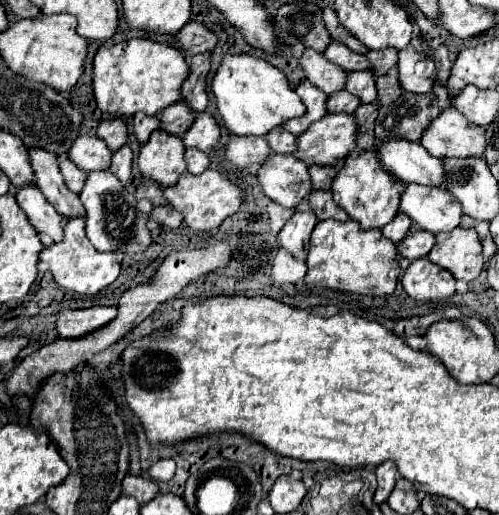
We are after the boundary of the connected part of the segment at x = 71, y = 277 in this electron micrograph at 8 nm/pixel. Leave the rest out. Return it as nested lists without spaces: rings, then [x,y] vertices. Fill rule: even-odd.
[[[71,217],[65,221],[63,227],[63,239],[59,243],[53,243],[49,249],[43,249],[39,253],[39,261],[47,263],[53,279],[59,287],[81,293],[81,295],[95,295],[101,289],[105,289],[107,285],[111,285],[117,277],[119,277],[119,269],[121,269],[121,261],[119,255],[115,251],[105,251],[99,253],[97,249],[93,249],[93,245],[87,241],[85,229],[83,229],[83,217]]]

